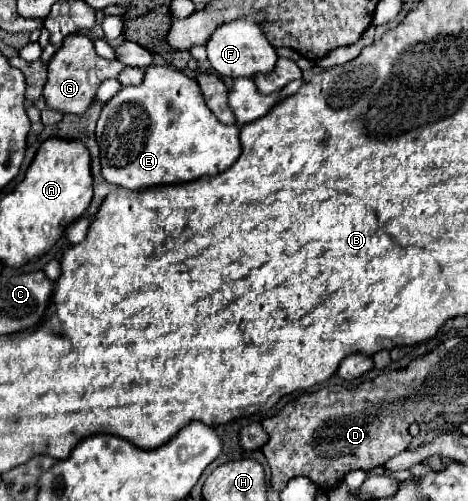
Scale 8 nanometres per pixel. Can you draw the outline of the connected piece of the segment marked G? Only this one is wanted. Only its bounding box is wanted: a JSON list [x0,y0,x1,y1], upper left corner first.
[44,34,126,114]

